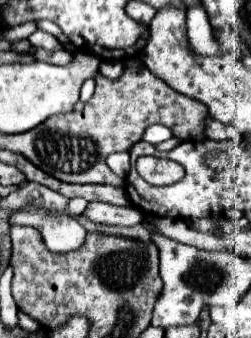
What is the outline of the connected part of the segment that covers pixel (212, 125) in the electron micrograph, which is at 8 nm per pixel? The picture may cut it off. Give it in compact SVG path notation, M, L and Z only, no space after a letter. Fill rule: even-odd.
M209 116L209 124L207 124L207 130L205 130L205 136L209 138L209 140L227 140L229 138L229 134L227 134L227 126L225 124L217 124L217 120L213 120L211 116Z

